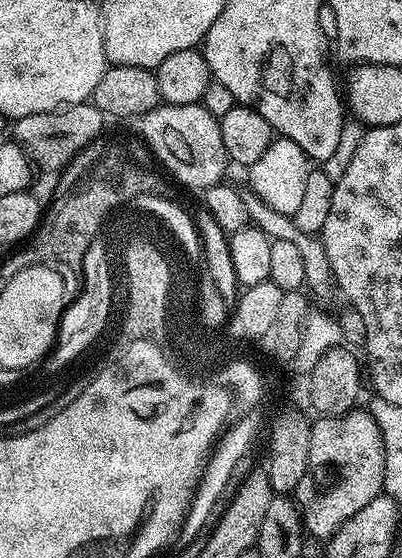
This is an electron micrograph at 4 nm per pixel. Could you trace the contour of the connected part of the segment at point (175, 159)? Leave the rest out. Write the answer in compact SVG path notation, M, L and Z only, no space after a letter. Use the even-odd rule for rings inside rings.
M159 103L138 121L138 128L154 156L179 180L190 188L205 190L227 179L228 161L224 138L220 138L219 117L211 114L202 103Z

